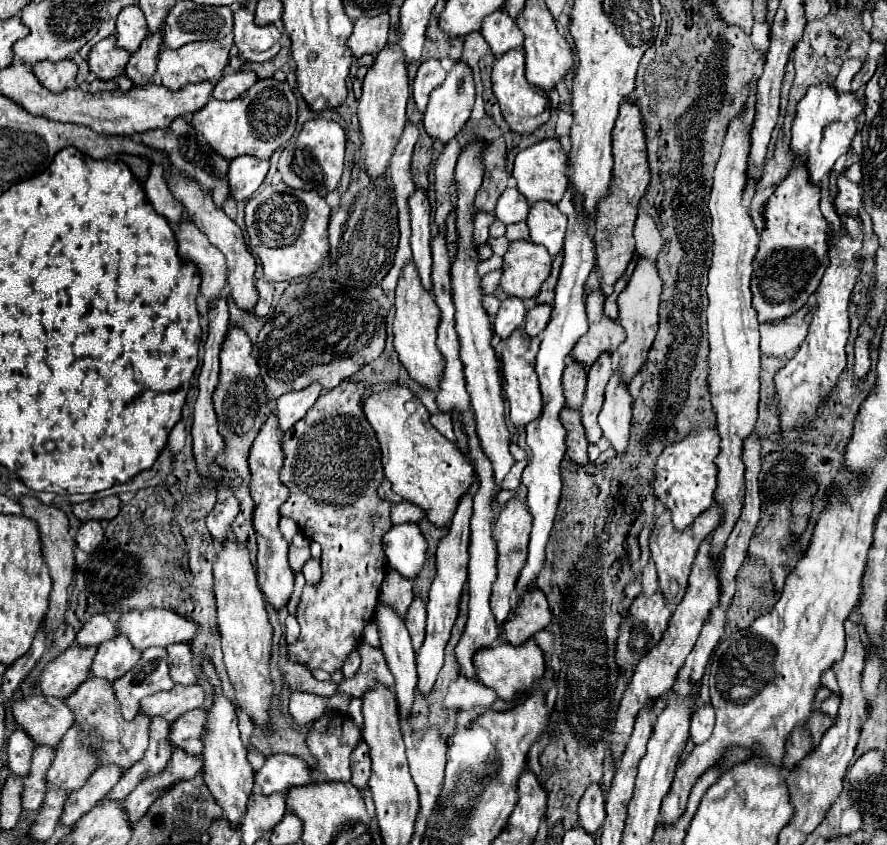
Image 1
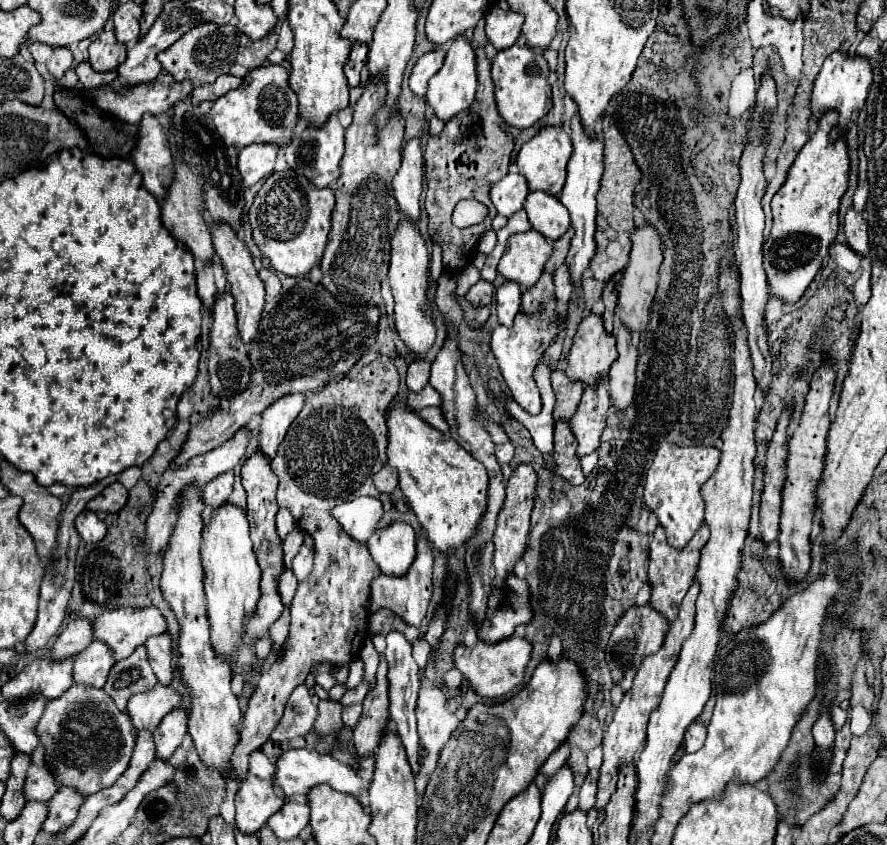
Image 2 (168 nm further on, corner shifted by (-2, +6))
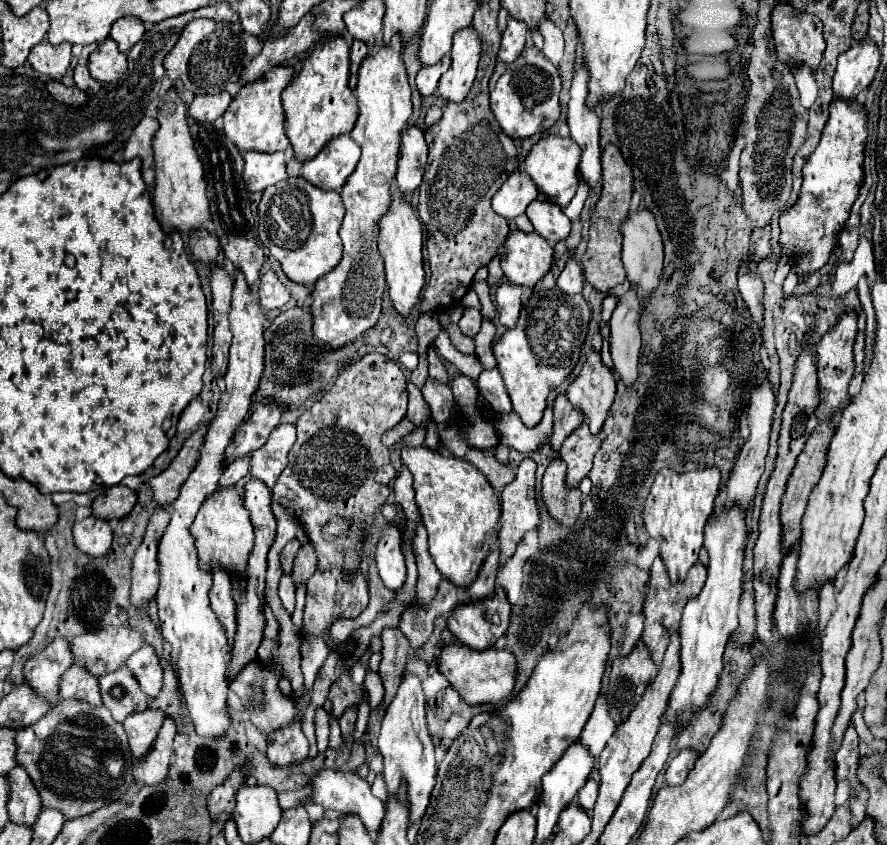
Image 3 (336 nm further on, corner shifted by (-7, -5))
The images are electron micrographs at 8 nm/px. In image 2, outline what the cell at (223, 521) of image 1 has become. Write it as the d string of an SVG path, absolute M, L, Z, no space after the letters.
M230 471L220 473L218 477L214 477L214 481L210 481L210 485L206 485L204 503L214 511L210 513L210 521L204 525L202 547L200 547L200 563L204 569L206 615L210 619L210 637L214 649L218 649L218 653L222 653L226 659L240 645L240 639L244 639L242 619L254 613L256 603L260 599L260 587L258 587L260 567L252 551L250 525L242 507L228 501L232 493L232 483L234 473Z

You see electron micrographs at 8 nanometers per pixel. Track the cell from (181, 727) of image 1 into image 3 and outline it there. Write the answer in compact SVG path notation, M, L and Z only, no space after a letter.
M167 718L163 722L163 728L159 730L159 736L155 738L155 748L139 762L135 764L135 780L143 784L159 784L167 778L171 756L173 756L173 738L177 734L177 726L173 718Z

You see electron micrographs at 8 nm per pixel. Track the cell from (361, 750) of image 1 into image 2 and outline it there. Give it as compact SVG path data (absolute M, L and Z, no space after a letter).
M380 655L380 665L378 665L378 673L376 673L376 687L364 697L362 705L362 717L358 721L358 725L354 727L354 747L356 747L356 755L368 755L372 753L372 749L376 749L380 745L380 737L382 731L386 729L386 719L388 719L388 681L386 681L386 659L384 655Z

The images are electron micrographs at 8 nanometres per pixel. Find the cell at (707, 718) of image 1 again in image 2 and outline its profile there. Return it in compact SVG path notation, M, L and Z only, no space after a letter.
M692 723L684 735L684 743L682 743L684 753L698 751L704 745L704 739L706 739L706 727L702 723Z

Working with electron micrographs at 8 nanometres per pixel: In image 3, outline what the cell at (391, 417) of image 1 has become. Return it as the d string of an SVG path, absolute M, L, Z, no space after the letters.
M403 446L401 462L413 474L415 502L429 532L429 552L443 578L453 584L471 584L479 564L497 540L499 498L487 478L467 460L443 456L427 446Z

